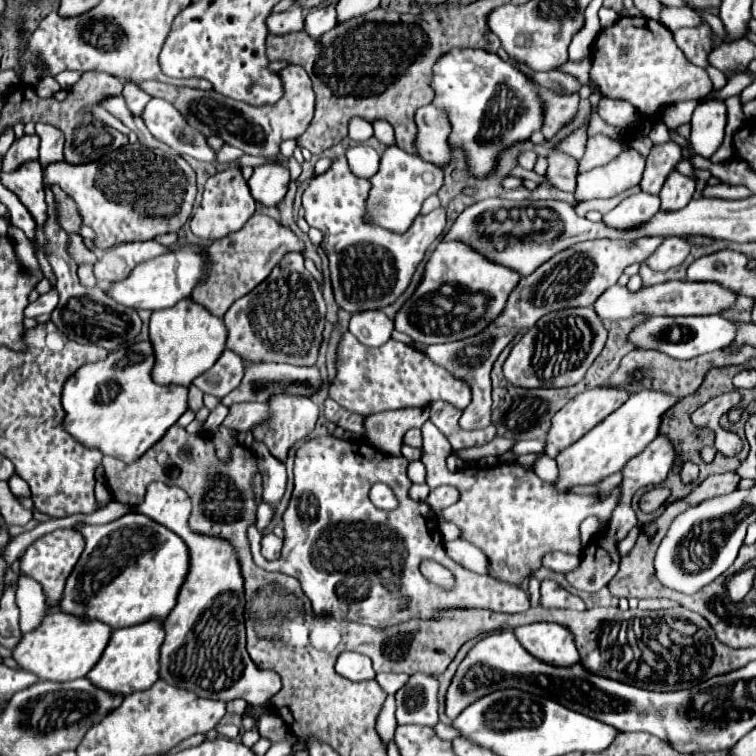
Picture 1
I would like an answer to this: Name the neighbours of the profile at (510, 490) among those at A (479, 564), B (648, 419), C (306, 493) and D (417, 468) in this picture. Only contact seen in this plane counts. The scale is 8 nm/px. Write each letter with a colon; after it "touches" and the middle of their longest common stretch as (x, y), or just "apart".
A: touches (480, 550)
B: touches (561, 489)
C: touches (504, 581)
D: touches (424, 468)

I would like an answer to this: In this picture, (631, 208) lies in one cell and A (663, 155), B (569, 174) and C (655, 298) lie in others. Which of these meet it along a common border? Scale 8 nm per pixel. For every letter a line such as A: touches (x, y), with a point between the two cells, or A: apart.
A: touches (648, 193)
B: apart
C: apart

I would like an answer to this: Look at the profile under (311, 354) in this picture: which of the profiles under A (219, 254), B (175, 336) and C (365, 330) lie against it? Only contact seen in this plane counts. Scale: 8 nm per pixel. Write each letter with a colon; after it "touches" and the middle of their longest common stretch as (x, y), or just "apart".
A: touches (260, 282)
B: touches (227, 331)
C: apart

